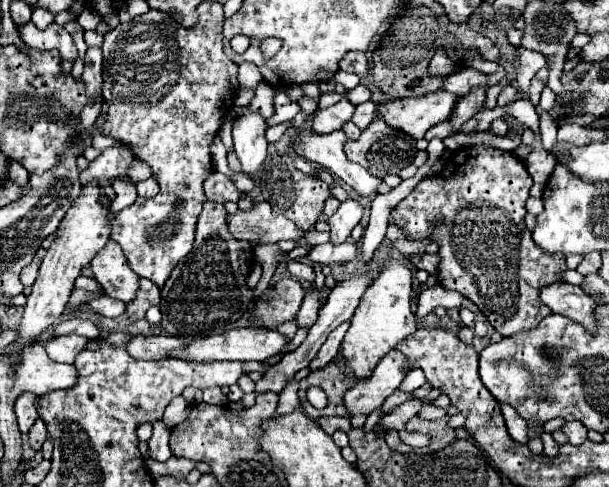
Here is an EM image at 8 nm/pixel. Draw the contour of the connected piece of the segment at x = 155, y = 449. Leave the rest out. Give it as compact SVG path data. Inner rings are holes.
M160 420L160 422L154 422L154 434L150 438L150 456L158 462L166 462L172 452L168 448L168 436L170 436L170 428Z

